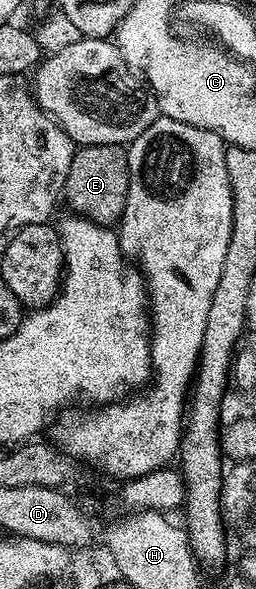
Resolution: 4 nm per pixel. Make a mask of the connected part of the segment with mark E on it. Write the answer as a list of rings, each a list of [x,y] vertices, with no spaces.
[[[83,144],[72,158],[72,170],[68,170],[64,204],[75,216],[82,216],[97,224],[114,226],[121,221],[124,206],[128,202],[130,167],[128,151],[121,144]]]

